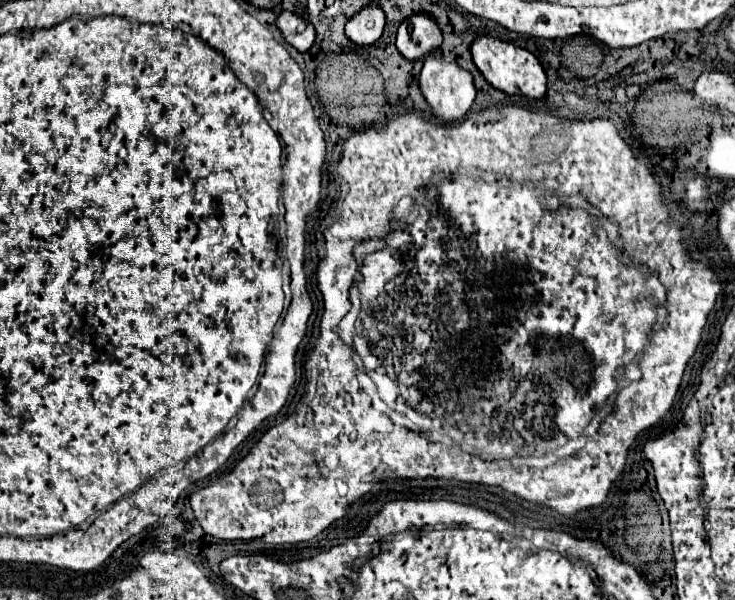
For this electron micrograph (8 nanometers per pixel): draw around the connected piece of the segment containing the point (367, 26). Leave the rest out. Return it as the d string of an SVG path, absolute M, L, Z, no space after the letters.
M363 7L357 15L353 15L345 25L345 35L355 45L373 45L379 41L385 25L385 15L379 7Z

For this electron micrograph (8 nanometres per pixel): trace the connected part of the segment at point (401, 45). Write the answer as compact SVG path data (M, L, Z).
M423 13L403 21L397 31L397 49L409 61L427 57L441 45L441 41L443 37L437 23Z

